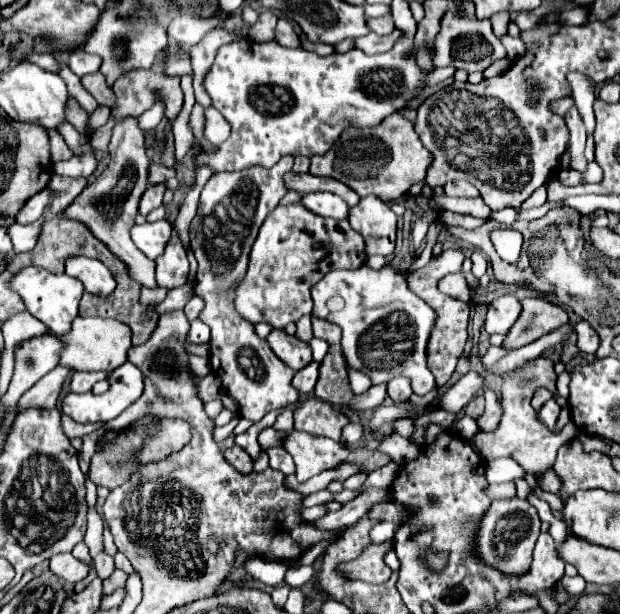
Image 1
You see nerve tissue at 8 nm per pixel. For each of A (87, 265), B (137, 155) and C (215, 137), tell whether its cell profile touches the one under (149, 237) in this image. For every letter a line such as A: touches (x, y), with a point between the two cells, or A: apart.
A: apart
B: touches (138, 247)
C: apart

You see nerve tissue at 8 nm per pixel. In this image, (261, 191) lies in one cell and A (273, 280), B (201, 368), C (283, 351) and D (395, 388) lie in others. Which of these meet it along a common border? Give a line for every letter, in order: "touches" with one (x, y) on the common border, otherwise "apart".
A: touches (246, 271)
B: touches (209, 364)
C: touches (278, 358)
D: apart

